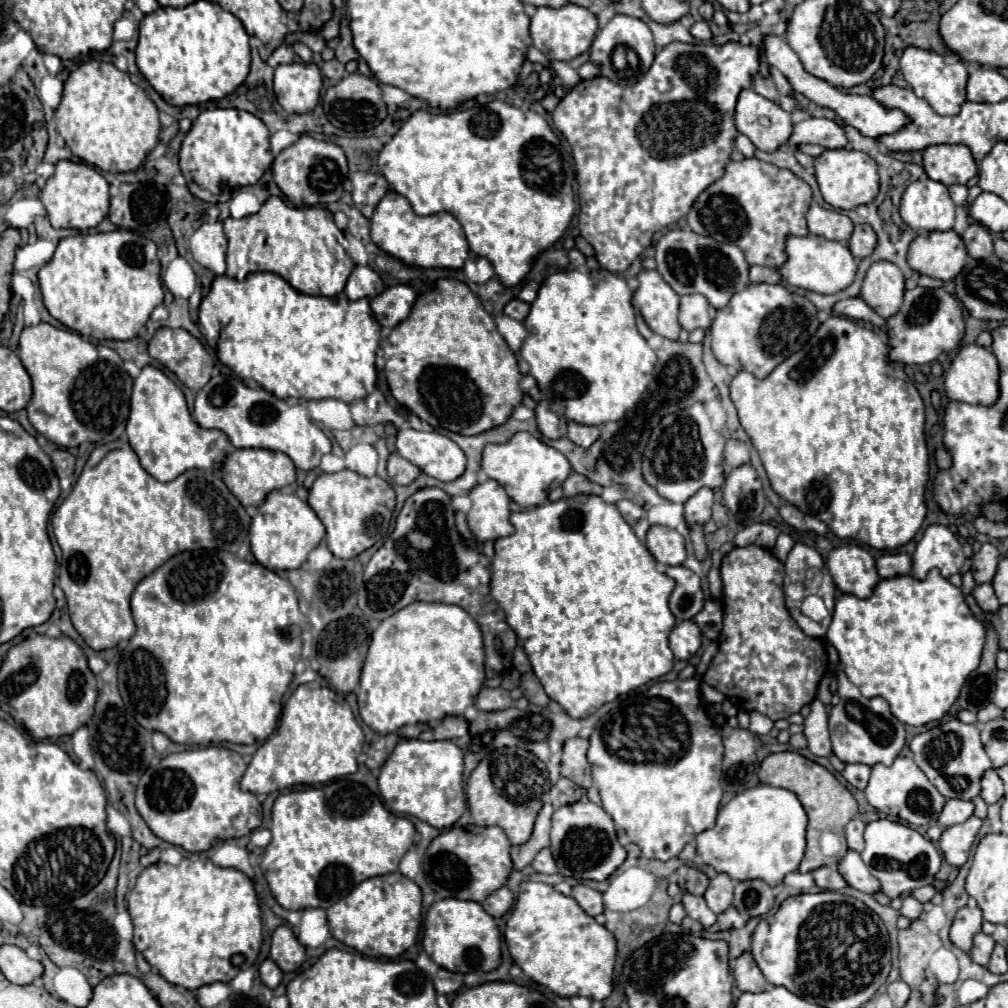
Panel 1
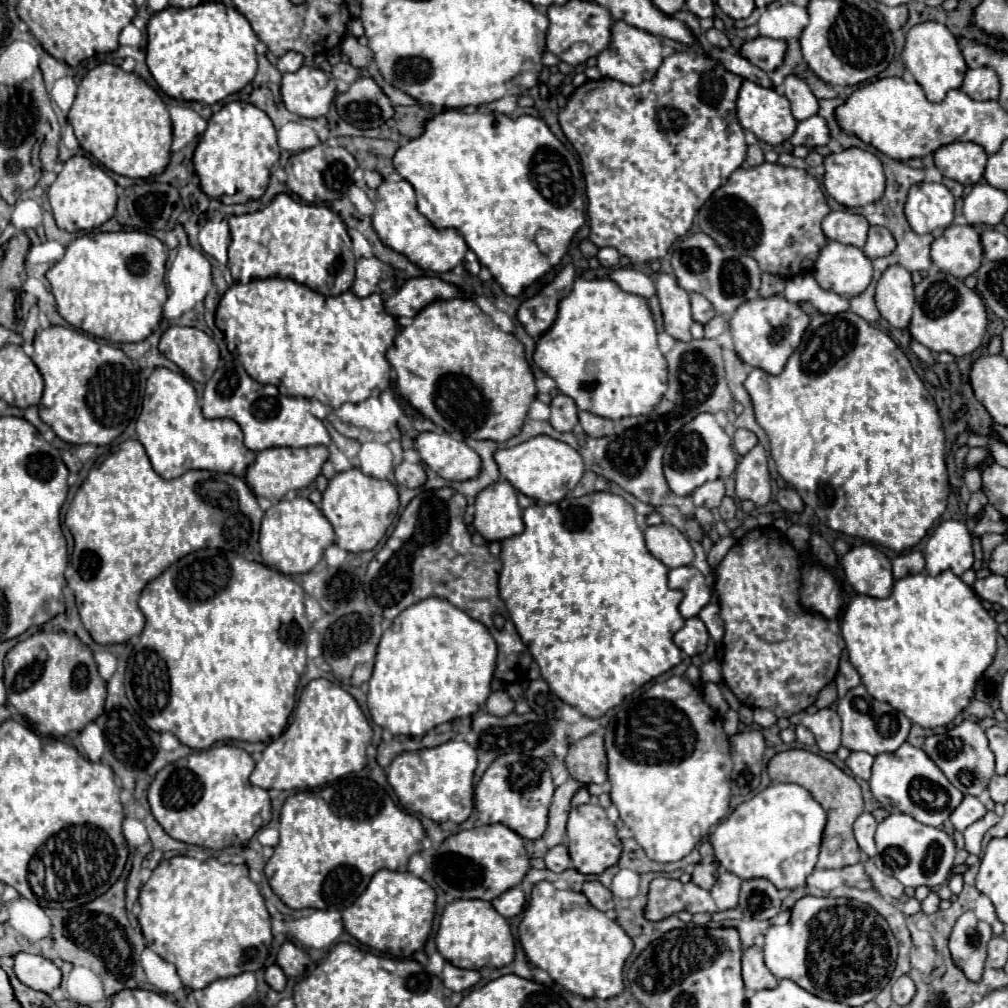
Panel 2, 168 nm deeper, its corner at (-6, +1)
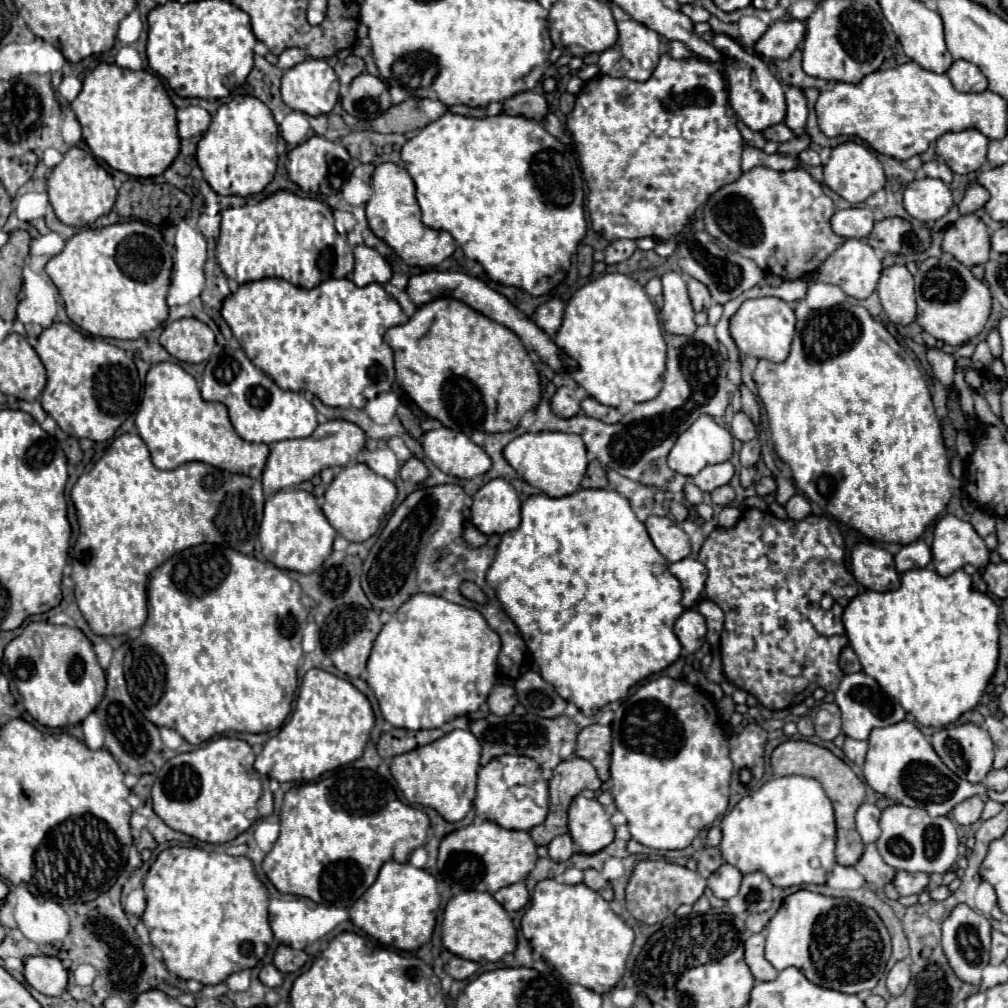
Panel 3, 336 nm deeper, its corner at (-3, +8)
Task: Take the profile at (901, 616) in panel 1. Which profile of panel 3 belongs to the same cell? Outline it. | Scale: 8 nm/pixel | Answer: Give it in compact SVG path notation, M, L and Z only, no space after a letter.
M911 569L911 571L905 571L901 575L901 587L899 589L887 591L887 593L863 591L863 593L855 595L849 601L849 605L845 607L845 613L843 613L843 623L845 623L845 631L847 631L847 637L849 637L849 645L853 647L855 655L859 657L859 661L863 665L863 671L867 675L871 675L883 687L883 691L887 695L891 695L895 701L899 701L903 705L903 709L917 719L917 723L921 723L925 727L943 727L947 723L953 723L965 711L973 709L981 701L981 695L985 693L987 683L989 683L989 679L991 679L991 675L995 673L995 667L997 667L997 657L999 657L999 629L997 629L997 621L999 621L997 605L993 603L993 599L989 595L983 595L983 593L973 589L971 577L963 569L955 571L949 577L939 577L939 575L935 575L933 569Z

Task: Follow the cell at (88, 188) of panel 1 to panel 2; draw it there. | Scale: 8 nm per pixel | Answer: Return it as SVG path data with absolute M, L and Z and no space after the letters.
M72 156L64 162L62 172L58 174L56 182L50 186L50 206L60 230L78 232L78 230L92 230L102 226L106 220L114 216L116 210L116 182L104 172L100 164L86 156Z

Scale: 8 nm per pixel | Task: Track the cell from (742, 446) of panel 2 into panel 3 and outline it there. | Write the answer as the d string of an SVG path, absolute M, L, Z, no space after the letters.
M735 413L733 423L731 423L731 433L739 441L751 441L755 437L755 425L745 413Z

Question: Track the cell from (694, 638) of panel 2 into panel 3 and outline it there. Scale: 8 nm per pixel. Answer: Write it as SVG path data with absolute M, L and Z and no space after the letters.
M685 609L683 615L675 621L675 635L681 641L681 645L689 651L695 653L701 647L701 641L707 633L705 619L697 609Z

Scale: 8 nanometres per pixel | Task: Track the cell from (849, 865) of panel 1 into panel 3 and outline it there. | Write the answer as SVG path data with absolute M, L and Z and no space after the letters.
M895 871L893 885L899 895L919 895L929 883L929 875L923 873L907 873L907 871Z

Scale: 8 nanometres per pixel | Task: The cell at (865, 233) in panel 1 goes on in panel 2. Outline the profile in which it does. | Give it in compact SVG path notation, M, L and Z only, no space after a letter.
M870 226L870 232L868 232L868 240L866 240L866 246L862 248L862 252L874 260L874 258L884 258L884 256L890 256L894 252L894 236L888 228L882 228L882 226Z

